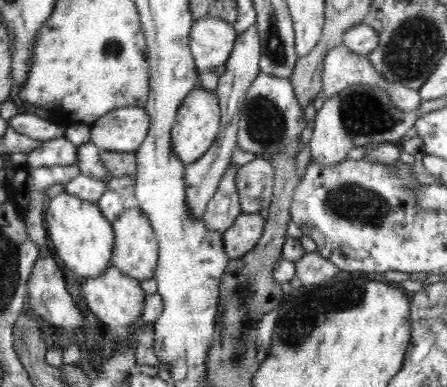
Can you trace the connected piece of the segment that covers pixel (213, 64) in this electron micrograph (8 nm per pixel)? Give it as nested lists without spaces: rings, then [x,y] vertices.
[[[204,16],[194,21],[189,47],[197,70],[214,71],[218,66],[226,65],[238,35],[232,24],[213,16]]]

